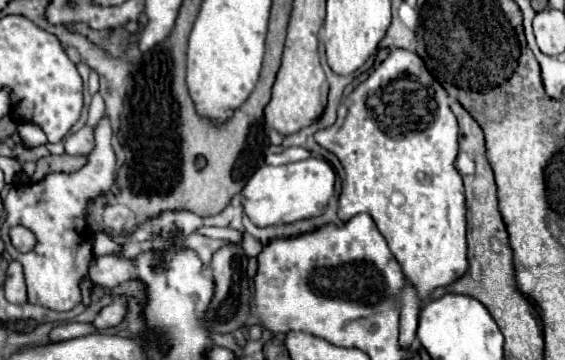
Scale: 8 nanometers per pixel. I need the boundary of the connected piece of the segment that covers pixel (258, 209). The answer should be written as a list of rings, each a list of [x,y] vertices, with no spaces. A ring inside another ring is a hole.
[[[306,158],[284,166],[260,166],[248,184],[242,188],[242,206],[246,216],[260,228],[292,224],[296,220],[316,218],[324,214],[328,200],[334,194],[334,170],[326,160]]]

